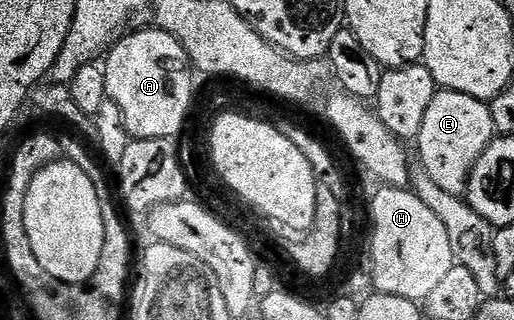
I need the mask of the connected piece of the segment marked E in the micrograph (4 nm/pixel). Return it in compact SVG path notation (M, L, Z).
M439 90L424 114L424 126L420 126L416 141L418 156L422 159L421 171L432 178L432 182L436 182L440 190L448 190L448 194L461 197L465 193L466 182L470 179L470 171L475 162L495 136L487 101L477 100L468 94Z

